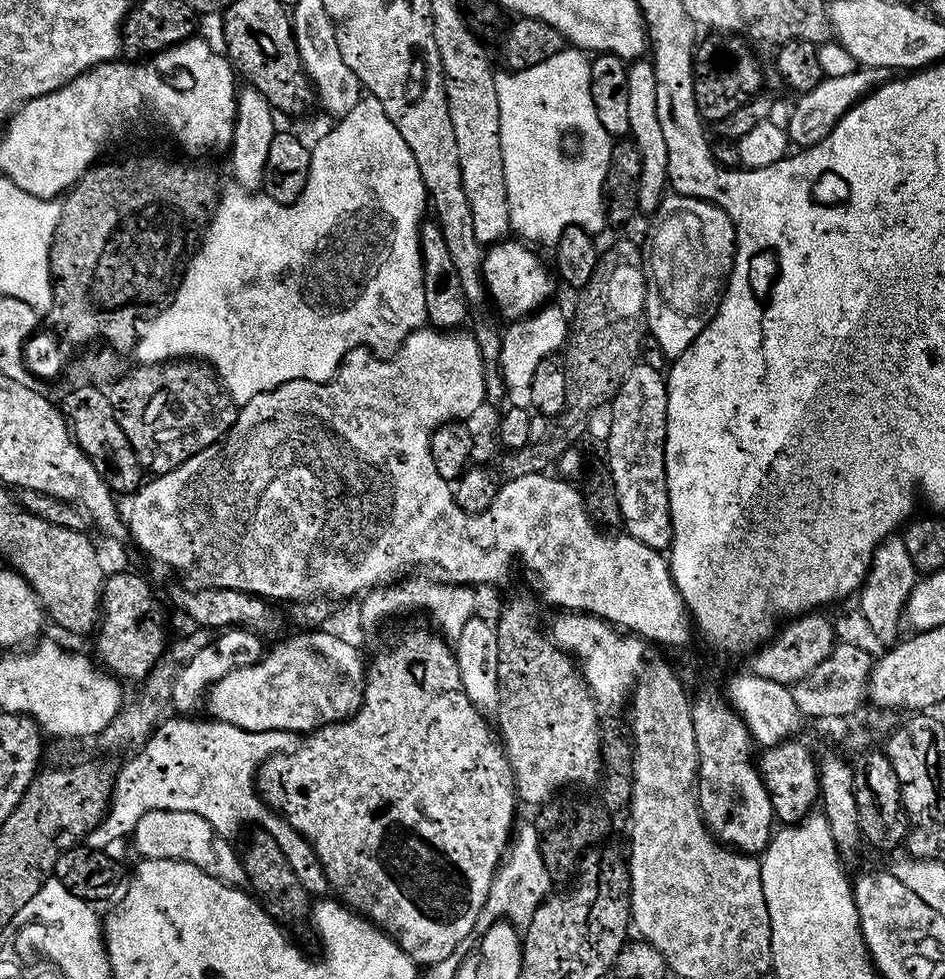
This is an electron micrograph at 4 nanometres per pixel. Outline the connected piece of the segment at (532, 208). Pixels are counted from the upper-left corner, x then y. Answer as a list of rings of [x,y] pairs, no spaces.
[[[527,18],[517,21],[512,29],[509,27],[503,33],[504,45],[500,48],[500,56],[510,67],[524,69],[508,72],[505,76],[500,74],[496,78],[502,166],[510,206],[511,231],[521,241],[548,246],[555,246],[562,230],[571,224],[599,234],[606,228],[604,179],[610,166],[610,150],[614,140],[602,122],[598,122],[598,114],[594,110],[594,98],[590,94],[589,57],[575,47],[566,47],[564,35],[554,26]]]

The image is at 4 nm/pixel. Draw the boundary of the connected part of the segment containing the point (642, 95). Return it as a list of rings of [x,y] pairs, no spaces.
[[[637,58],[627,65],[628,69],[628,131],[631,140],[642,154],[642,174],[636,189],[636,202],[641,213],[655,213],[666,195],[668,163],[666,162],[666,138],[662,135],[662,125],[658,123],[656,102],[656,79],[651,59]]]

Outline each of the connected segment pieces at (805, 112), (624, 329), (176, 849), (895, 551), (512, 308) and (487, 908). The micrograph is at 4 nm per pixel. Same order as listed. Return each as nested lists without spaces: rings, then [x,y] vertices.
[[[857,67],[852,73],[841,77],[825,76],[814,90],[801,92],[795,97],[796,105],[792,108],[792,113],[788,116],[786,131],[789,141],[797,149],[803,150],[822,142],[834,130],[836,123],[874,88],[879,88],[881,84],[889,79],[890,72],[887,68],[865,68]]]
[[[630,240],[616,241],[605,253],[597,257],[594,274],[590,282],[578,293],[578,300],[572,313],[569,327],[569,336],[564,347],[564,365],[566,376],[566,402],[563,409],[556,417],[554,436],[556,434],[556,446],[550,447],[551,441],[544,439],[536,444],[527,444],[526,447],[509,449],[496,455],[486,467],[490,478],[499,486],[508,484],[526,474],[545,473],[559,461],[563,452],[569,451],[578,437],[587,433],[588,416],[591,410],[599,405],[611,401],[620,384],[625,380],[626,374],[632,369],[639,359],[642,340],[647,333],[647,320],[643,314],[643,282],[644,282],[644,256],[642,250]]]
[[[152,810],[138,818],[130,840],[136,843],[143,859],[181,860],[198,866],[198,870],[210,874],[210,878],[218,878],[224,884],[244,886],[248,883],[237,849],[232,849],[232,844],[217,834],[211,823],[198,814],[181,810]]]
[[[893,534],[889,536],[887,540],[882,541],[874,550],[868,573],[858,593],[858,599],[860,599],[860,612],[864,615],[864,620],[868,623],[869,630],[884,643],[884,646],[891,646],[897,643],[898,637],[901,635],[899,632],[900,624],[902,628],[902,621],[904,620],[904,607],[908,601],[908,596],[914,590],[917,579],[918,573],[914,562],[910,558],[910,550],[906,550],[904,541],[899,535]]]
[[[505,238],[483,253],[483,281],[487,299],[492,304],[496,303],[496,308],[505,316],[505,321],[520,320],[549,303],[548,295],[552,292],[553,277],[550,272],[548,277],[543,262],[531,250],[533,251],[527,243],[519,239]]]
[[[517,827],[511,837],[506,859],[496,869],[496,877],[492,879],[488,897],[476,919],[475,931],[482,934],[501,918],[513,926],[527,924],[534,910],[549,895],[548,884],[550,885],[550,877],[540,857],[539,839],[531,827]]]

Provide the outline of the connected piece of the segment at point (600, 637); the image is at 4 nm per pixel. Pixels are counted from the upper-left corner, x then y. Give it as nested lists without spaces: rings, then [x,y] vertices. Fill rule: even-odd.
[[[564,610],[556,620],[555,639],[578,661],[580,674],[601,705],[620,704],[629,699],[640,669],[645,663],[645,641],[636,634],[625,634],[607,620],[575,610]]]

